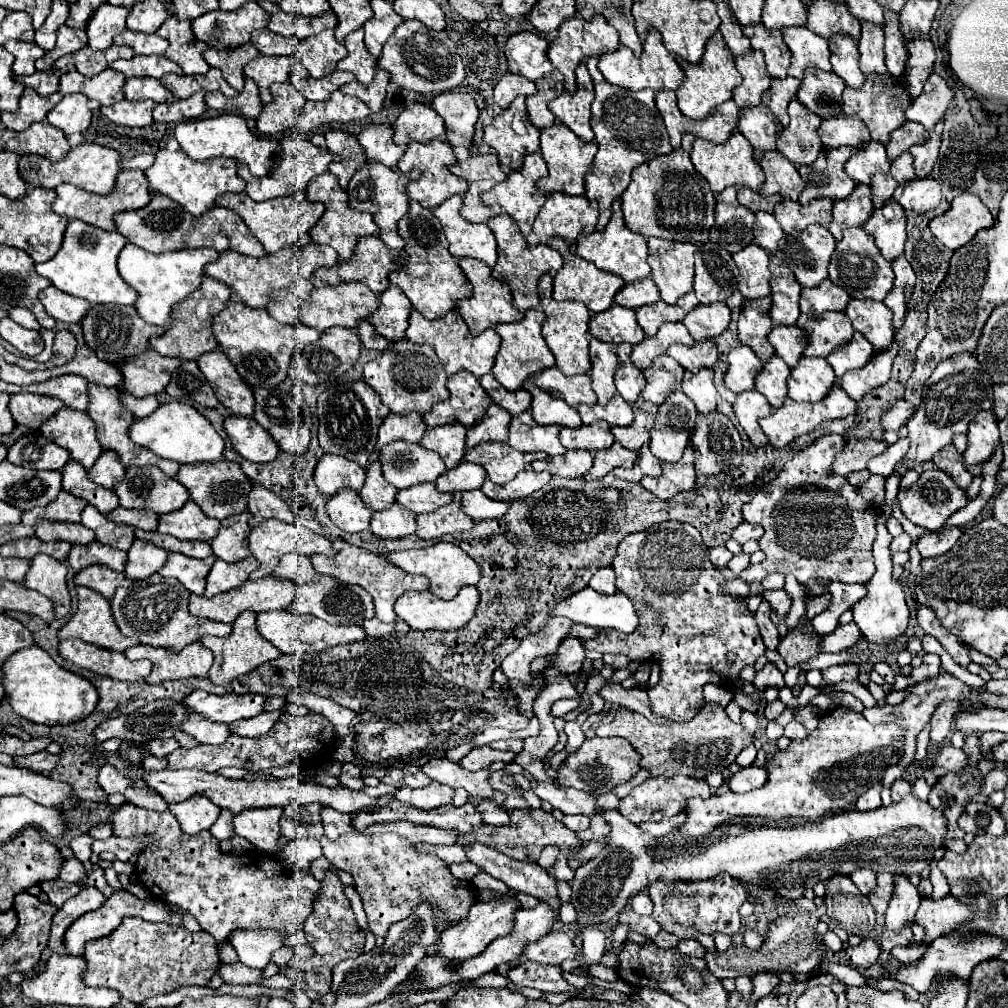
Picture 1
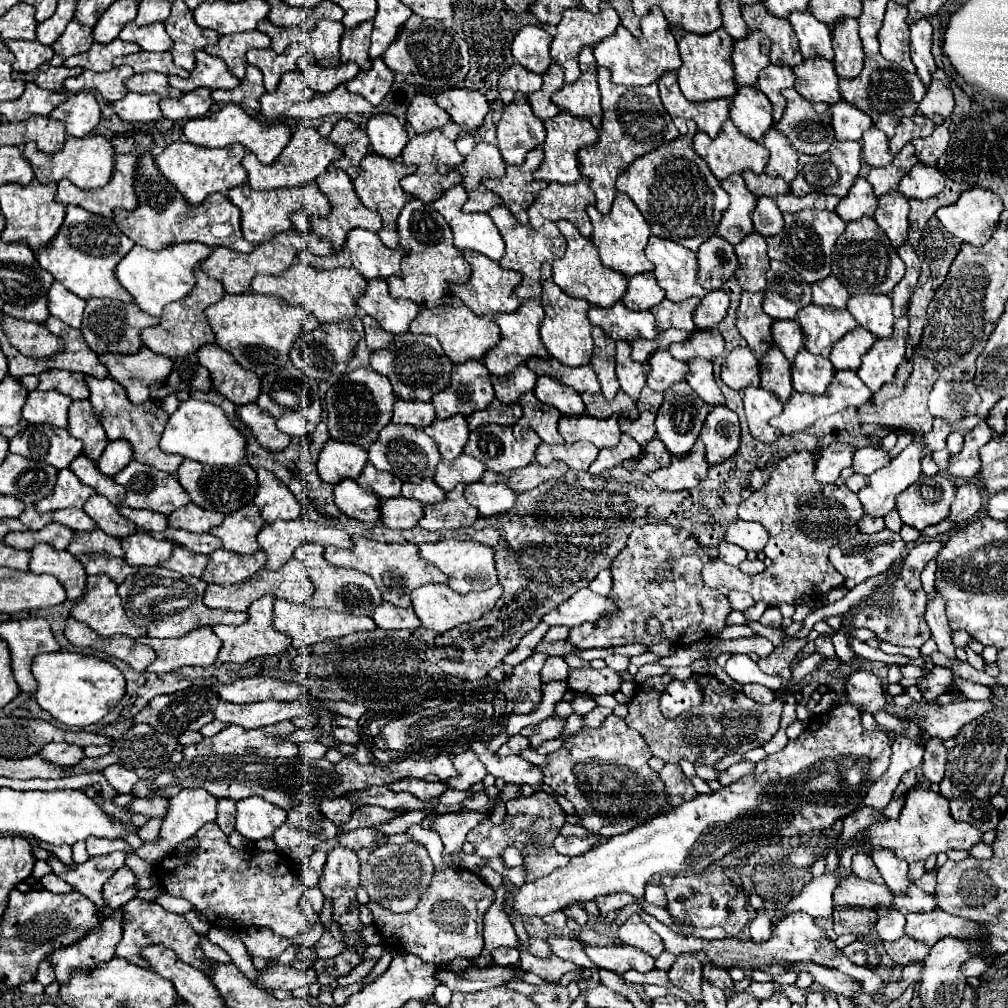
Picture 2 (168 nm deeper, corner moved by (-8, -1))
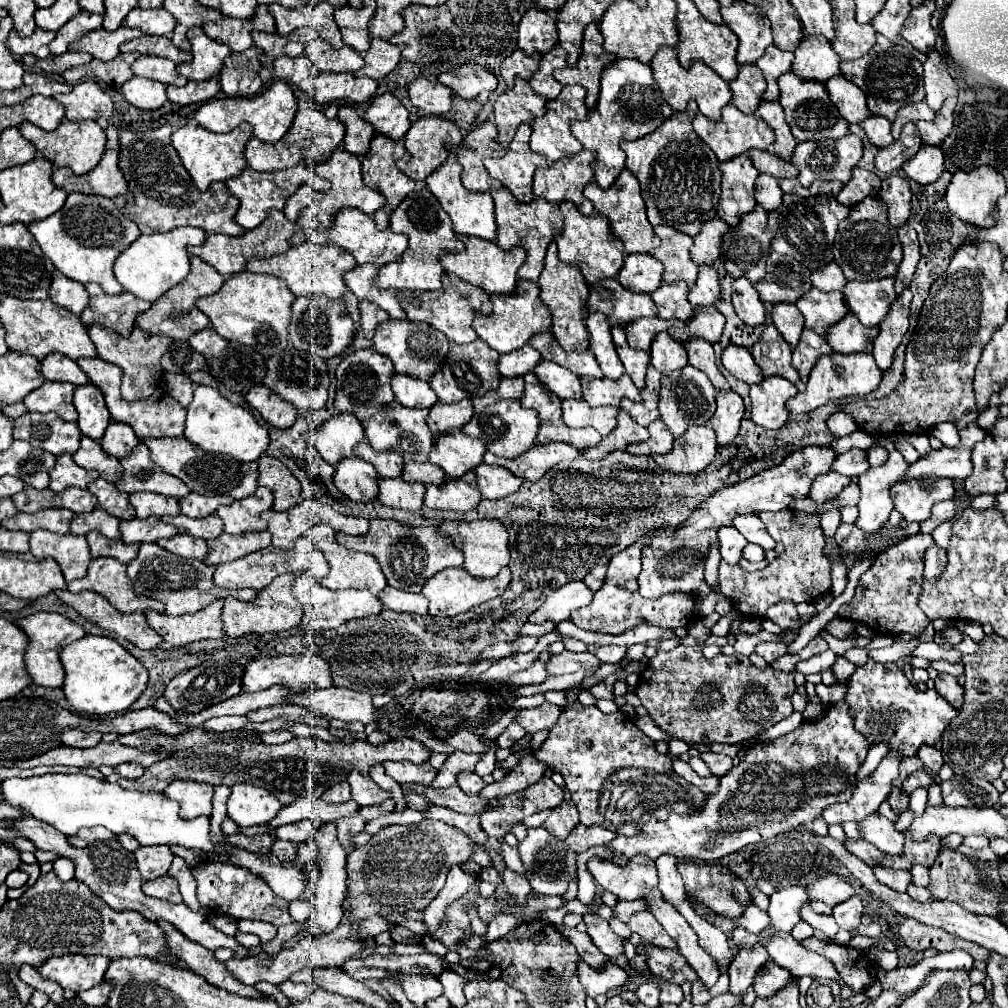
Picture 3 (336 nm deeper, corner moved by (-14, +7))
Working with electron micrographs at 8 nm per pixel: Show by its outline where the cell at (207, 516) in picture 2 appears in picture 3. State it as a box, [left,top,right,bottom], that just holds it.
[180,492,232,518]

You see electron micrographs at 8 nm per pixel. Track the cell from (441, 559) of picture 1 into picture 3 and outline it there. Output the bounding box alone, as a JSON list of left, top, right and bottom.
[440,520,508,578]

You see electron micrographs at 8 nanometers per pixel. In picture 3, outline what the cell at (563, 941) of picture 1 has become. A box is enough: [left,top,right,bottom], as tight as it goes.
[628,934,698,984]

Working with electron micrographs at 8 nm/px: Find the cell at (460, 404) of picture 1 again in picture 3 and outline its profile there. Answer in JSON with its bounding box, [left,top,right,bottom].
[430,340,500,402]

